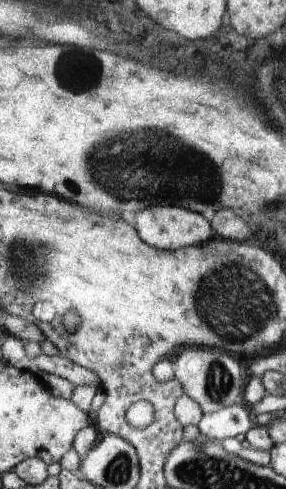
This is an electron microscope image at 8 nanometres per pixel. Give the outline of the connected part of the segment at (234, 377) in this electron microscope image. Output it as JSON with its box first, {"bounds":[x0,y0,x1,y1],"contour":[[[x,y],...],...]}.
{"bounds":[175,347,246,415],"contour":[[[209,347],[191,348],[183,351],[175,360],[176,379],[183,385],[184,394],[196,400],[205,415],[228,409],[244,403],[246,393],[245,361],[233,360],[221,350],[209,350]]]}

